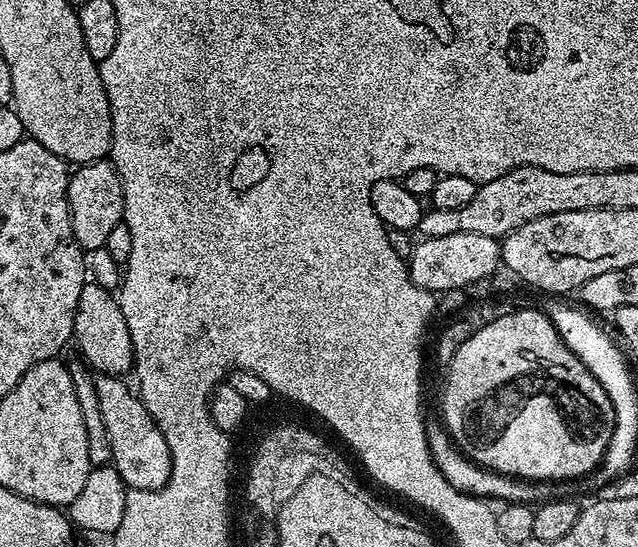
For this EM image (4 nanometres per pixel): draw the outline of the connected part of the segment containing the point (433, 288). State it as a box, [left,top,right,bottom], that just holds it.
[407,233,501,295]

